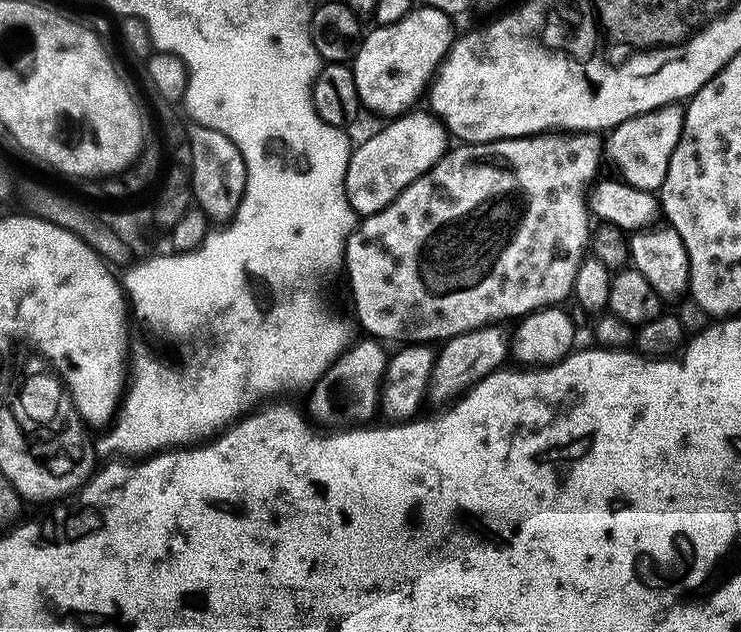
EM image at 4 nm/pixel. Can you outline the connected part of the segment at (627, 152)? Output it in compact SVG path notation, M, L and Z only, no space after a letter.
M664 104L649 112L632 116L623 120L611 129L609 140L606 140L606 156L620 167L619 175L625 184L638 190L655 193L666 178L666 170L670 166L670 154L674 154L674 146L678 146L678 138L684 125L685 105Z

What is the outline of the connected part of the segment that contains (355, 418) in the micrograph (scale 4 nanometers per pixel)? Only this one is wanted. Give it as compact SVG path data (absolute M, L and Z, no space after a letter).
M363 338L364 340L357 339L340 356L339 360L331 365L324 372L324 375L316 381L314 387L311 389L312 401L308 404L307 415L313 421L317 420L320 424L325 424L325 429L328 430L348 430L353 426L364 426L369 423L368 420L372 415L377 415L378 405L380 402L380 389L385 381L384 372L388 369L388 361L390 359L389 353L384 353L385 345L375 338Z

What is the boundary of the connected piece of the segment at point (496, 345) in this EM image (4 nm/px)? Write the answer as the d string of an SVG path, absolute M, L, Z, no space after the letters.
M500 326L475 328L466 334L452 336L443 341L436 352L436 361L428 379L427 403L448 406L464 395L472 385L484 380L492 372L501 367L504 359L510 356L510 340Z

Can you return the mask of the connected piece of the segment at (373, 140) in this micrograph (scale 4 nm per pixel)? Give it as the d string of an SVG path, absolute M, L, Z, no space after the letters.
M409 110L387 121L385 128L357 143L346 166L344 193L358 214L371 214L390 206L410 182L430 170L449 151L450 133L431 111Z

